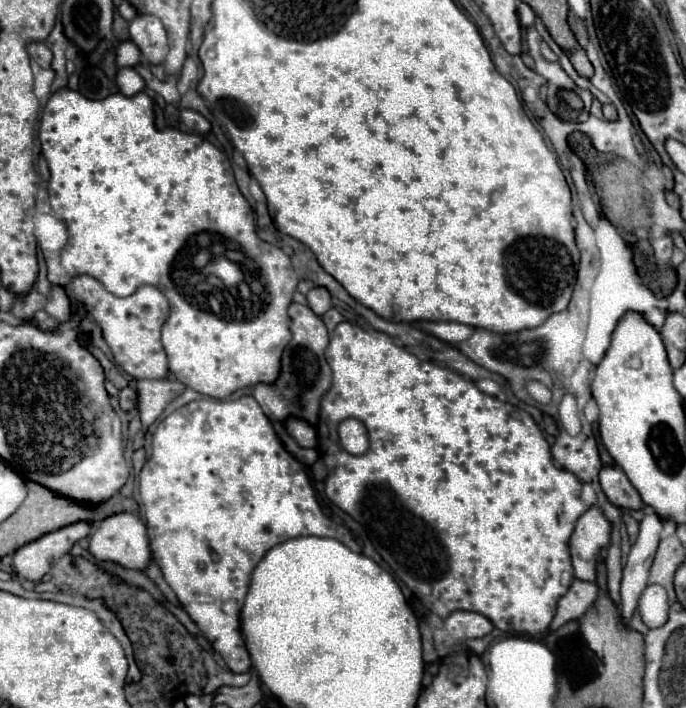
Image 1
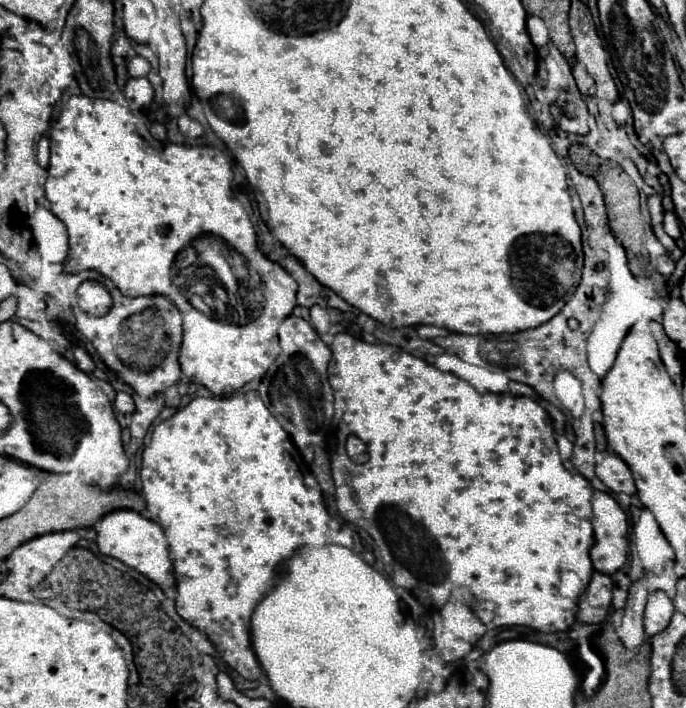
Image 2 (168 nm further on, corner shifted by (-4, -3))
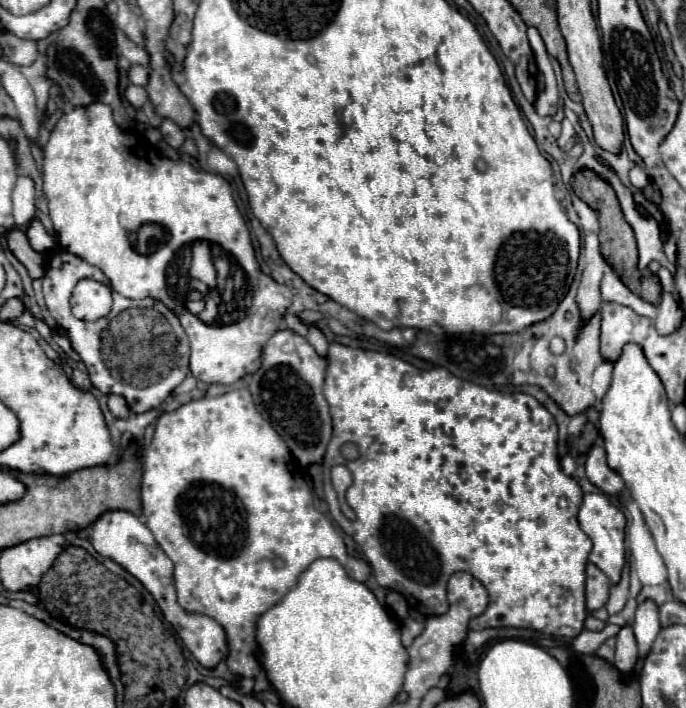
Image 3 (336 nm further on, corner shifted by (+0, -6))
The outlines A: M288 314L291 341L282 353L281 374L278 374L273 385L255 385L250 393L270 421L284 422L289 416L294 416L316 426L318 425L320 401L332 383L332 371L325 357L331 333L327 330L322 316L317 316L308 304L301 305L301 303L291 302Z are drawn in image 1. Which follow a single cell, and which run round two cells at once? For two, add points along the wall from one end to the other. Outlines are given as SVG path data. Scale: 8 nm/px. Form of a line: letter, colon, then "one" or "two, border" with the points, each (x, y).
A: one

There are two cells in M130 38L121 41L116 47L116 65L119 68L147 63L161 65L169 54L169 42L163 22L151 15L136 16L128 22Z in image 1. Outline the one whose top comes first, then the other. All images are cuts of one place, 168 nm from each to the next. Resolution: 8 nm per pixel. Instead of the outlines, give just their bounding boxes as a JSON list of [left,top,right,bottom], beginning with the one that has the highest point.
[[128,15,169,66],[116,38,144,68]]

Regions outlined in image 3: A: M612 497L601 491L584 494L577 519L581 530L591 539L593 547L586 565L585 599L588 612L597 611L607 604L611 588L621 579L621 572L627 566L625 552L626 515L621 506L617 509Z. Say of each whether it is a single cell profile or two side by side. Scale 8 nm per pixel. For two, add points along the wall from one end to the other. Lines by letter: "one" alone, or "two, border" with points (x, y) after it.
A: two, border (588, 562), (592, 562), (613, 584)

